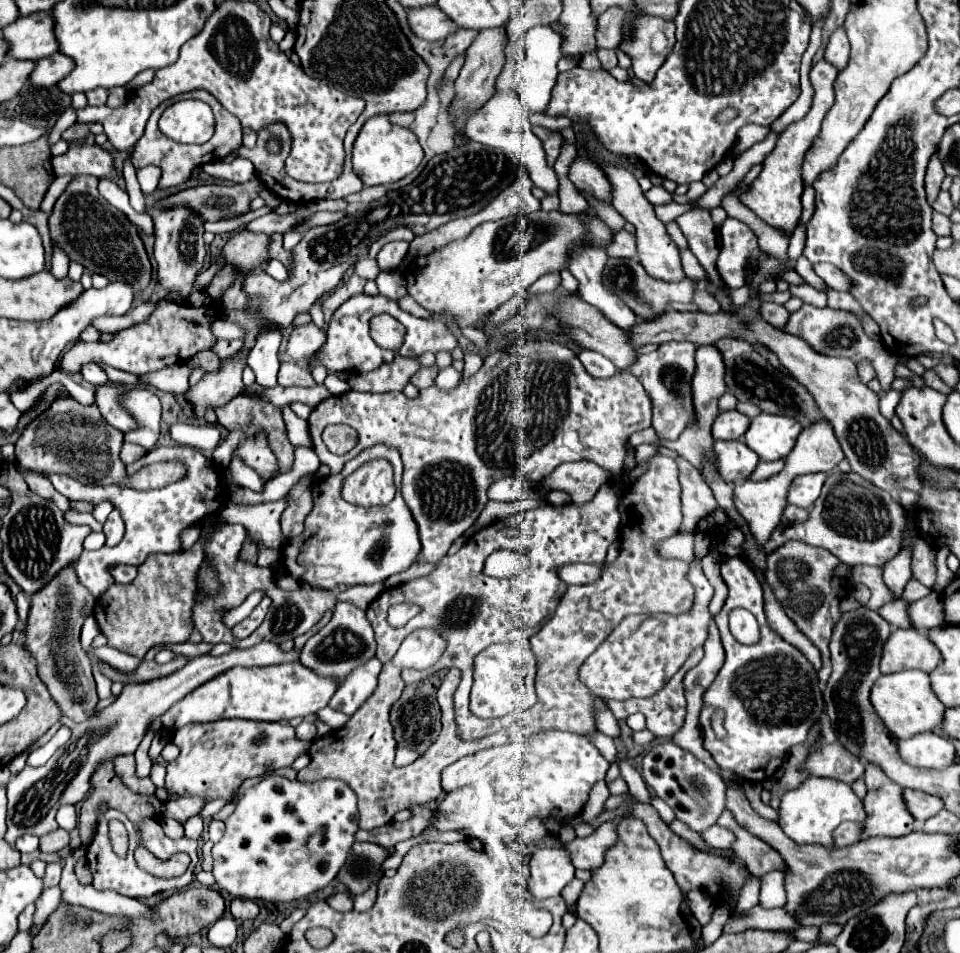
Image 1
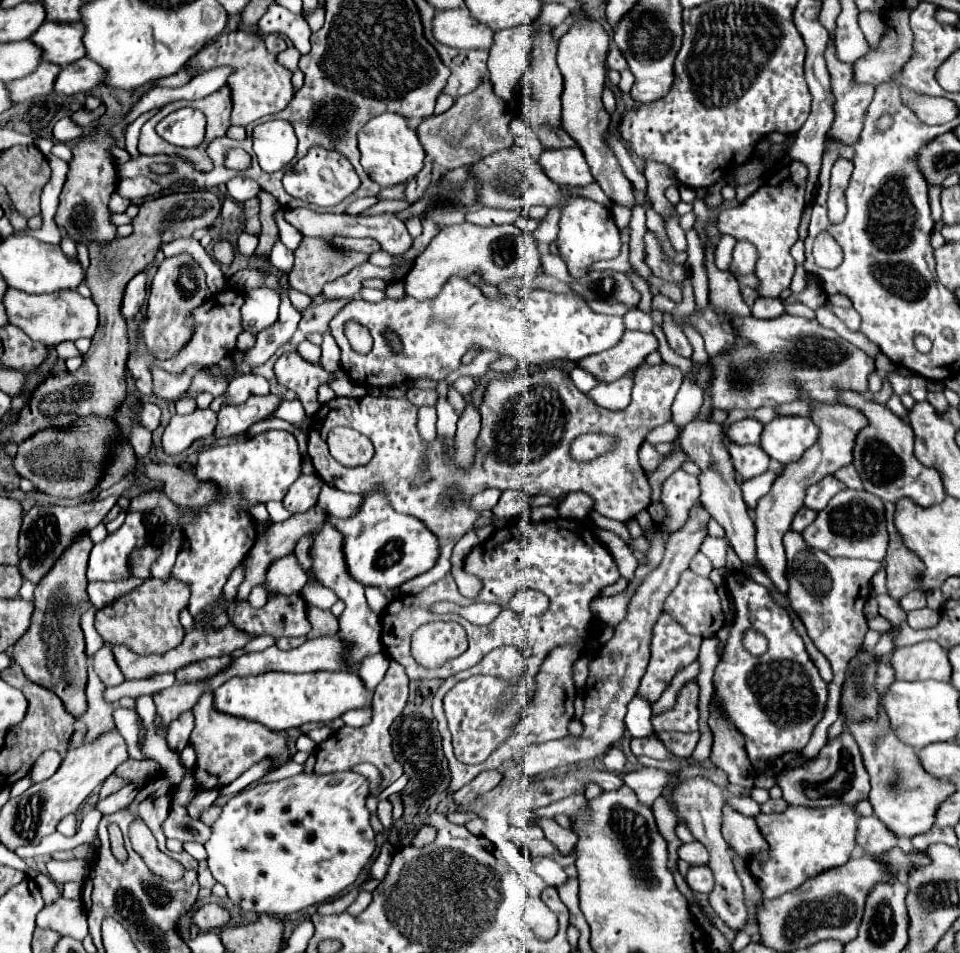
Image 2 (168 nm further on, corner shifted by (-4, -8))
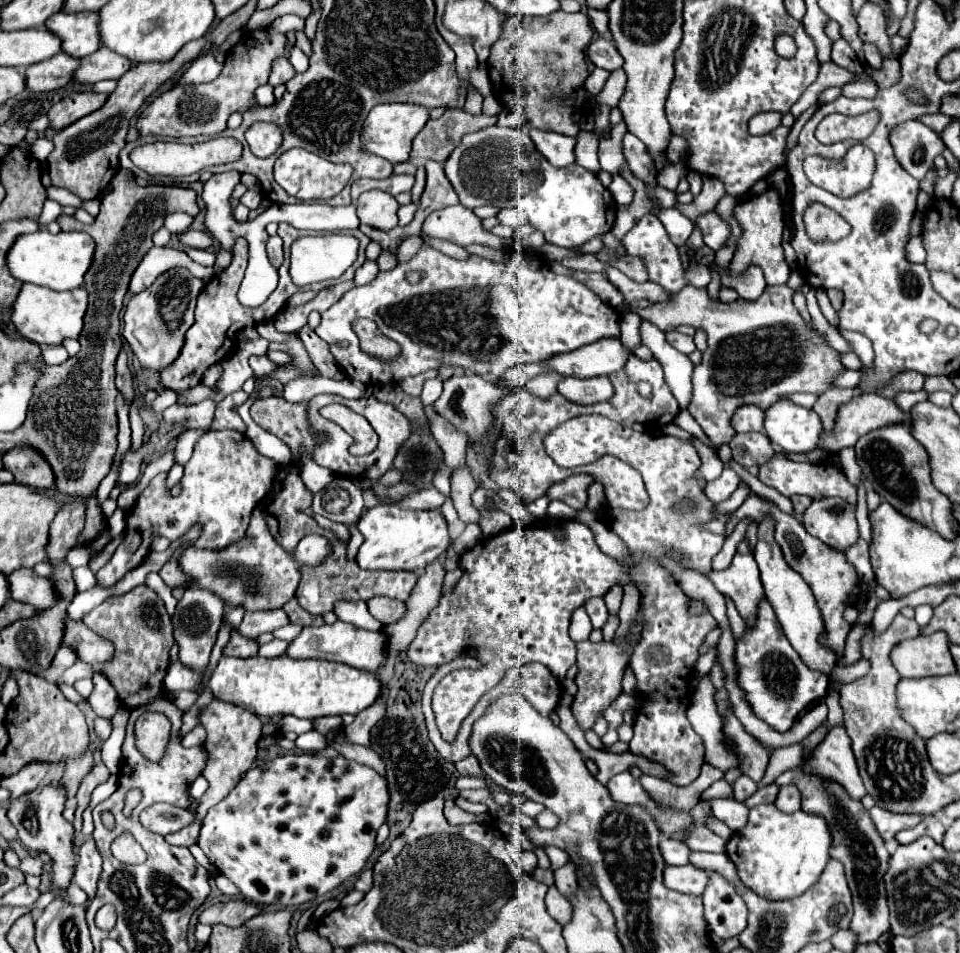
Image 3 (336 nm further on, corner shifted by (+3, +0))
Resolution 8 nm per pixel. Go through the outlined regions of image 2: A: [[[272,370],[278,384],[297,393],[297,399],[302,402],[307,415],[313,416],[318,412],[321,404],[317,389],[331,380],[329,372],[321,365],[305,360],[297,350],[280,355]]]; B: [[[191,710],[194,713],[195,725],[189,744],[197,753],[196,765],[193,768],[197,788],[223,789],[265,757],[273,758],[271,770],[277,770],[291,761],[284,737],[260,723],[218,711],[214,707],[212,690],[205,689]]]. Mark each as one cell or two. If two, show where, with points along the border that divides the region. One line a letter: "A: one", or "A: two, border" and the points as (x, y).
A: one
B: one

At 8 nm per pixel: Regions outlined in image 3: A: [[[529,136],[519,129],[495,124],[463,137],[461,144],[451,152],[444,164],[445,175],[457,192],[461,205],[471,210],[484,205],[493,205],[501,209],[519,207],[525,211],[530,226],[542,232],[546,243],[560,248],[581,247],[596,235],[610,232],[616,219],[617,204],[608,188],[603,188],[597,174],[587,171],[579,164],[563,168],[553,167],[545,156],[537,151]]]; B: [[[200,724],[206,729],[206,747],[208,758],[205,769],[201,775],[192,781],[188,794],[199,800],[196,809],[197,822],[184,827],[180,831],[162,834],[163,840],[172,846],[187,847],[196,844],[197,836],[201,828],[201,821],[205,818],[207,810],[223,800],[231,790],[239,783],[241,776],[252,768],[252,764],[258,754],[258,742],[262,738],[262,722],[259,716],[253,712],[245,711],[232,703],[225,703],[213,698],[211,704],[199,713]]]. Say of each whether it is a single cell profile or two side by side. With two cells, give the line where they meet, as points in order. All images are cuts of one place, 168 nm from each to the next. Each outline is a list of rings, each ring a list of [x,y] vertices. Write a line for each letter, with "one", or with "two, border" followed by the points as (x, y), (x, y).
A: one
B: two, border (202, 774), (207, 782), (207, 787), (199, 800)

